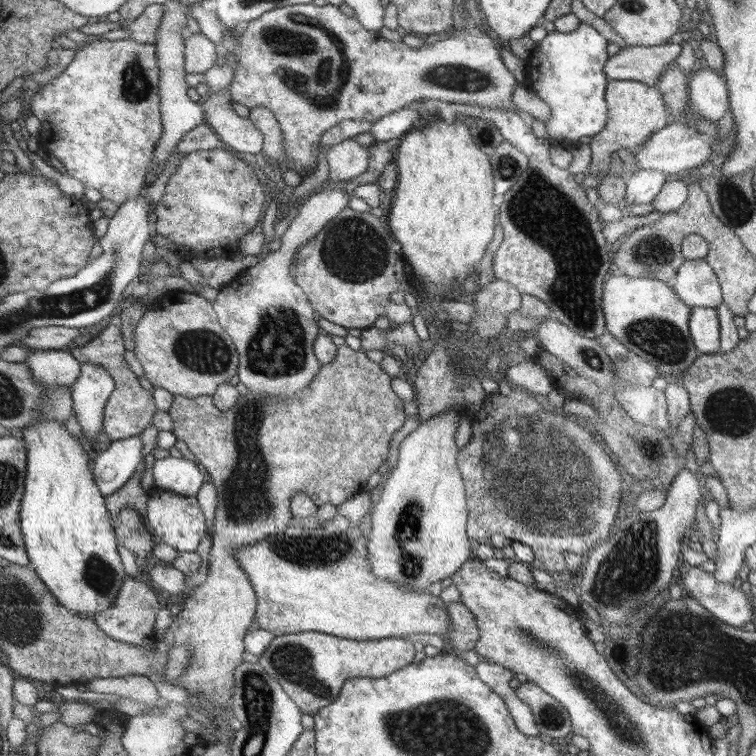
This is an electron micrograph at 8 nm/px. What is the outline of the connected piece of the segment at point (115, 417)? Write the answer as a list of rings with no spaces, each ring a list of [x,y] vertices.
[[[109,323],[85,346],[72,345],[69,354],[72,354],[81,364],[91,363],[105,369],[105,373],[109,373],[109,377],[113,378],[113,385],[116,387],[105,404],[104,420],[101,424],[109,440],[139,436],[144,428],[152,424],[157,413],[157,408],[155,408],[157,402],[153,401],[153,392],[149,392],[149,388],[141,384],[141,376],[133,372],[133,364],[125,360],[125,332],[121,332],[121,327],[117,328],[117,324]]]

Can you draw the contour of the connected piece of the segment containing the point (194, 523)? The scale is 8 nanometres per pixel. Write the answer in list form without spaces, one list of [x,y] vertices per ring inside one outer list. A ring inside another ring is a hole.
[[[153,486],[146,492],[145,502],[145,524],[153,532],[156,539],[171,546],[176,551],[195,550],[199,540],[206,534],[203,528],[203,516],[197,508],[195,498],[185,498],[185,496],[173,494],[161,488]]]

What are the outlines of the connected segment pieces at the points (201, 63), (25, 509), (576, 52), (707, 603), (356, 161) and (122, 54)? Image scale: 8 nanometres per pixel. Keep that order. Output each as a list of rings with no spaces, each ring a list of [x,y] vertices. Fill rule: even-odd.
[[[199,32],[186,33],[184,39],[184,69],[189,74],[204,74],[214,65],[215,47]]]
[[[41,418],[31,426],[16,431],[16,435],[24,441],[24,447],[27,448],[27,471],[18,527],[29,567],[66,609],[92,620],[95,614],[105,610],[112,603],[126,574],[123,574],[115,550],[114,528],[109,524],[109,514],[105,510],[103,496],[96,482],[93,482],[89,470],[89,458],[85,456],[77,438],[73,438],[63,424],[53,420]]]
[[[579,23],[577,29],[569,33],[548,32],[534,45],[534,50],[525,60],[526,85],[549,106],[549,118],[543,123],[549,145],[566,148],[583,136],[597,134],[608,120],[608,107],[604,99],[605,90],[605,38],[591,26]]]
[[[684,566],[681,579],[683,592],[704,605],[716,620],[740,629],[755,619],[754,611],[741,589],[733,589],[731,584],[721,584],[701,567]]]
[[[352,138],[330,146],[326,154],[326,169],[329,170],[326,183],[344,182],[363,174],[368,165],[367,159],[367,147],[361,146]]]
[[[101,38],[100,40],[89,41],[77,50],[72,60],[65,66],[62,72],[55,75],[46,85],[38,85],[39,89],[37,92],[33,92],[33,95],[30,96],[29,114],[37,118],[41,123],[38,130],[41,148],[45,148],[47,154],[51,154],[53,158],[61,162],[63,168],[65,168],[65,172],[71,178],[79,180],[84,188],[97,190],[103,200],[111,200],[116,205],[120,205],[124,200],[138,196],[140,188],[143,187],[148,166],[150,166],[152,160],[153,150],[157,144],[157,140],[160,140],[161,131],[163,130],[159,109],[159,65],[156,63],[155,50],[156,48],[152,44],[137,44],[131,39],[106,40]]]

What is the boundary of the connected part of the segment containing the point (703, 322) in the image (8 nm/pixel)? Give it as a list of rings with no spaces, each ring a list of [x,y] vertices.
[[[692,308],[688,316],[688,331],[697,352],[717,354],[720,348],[720,330],[717,330],[716,309]]]

